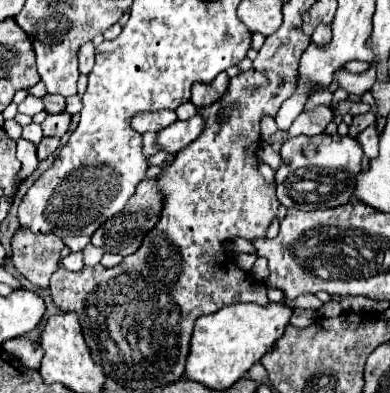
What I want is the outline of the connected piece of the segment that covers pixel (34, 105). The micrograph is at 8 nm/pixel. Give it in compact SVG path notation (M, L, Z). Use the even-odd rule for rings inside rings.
M26 96L26 100L18 106L18 112L28 114L28 116L34 116L34 114L38 114L42 110L44 110L42 98L36 98L36 96Z

